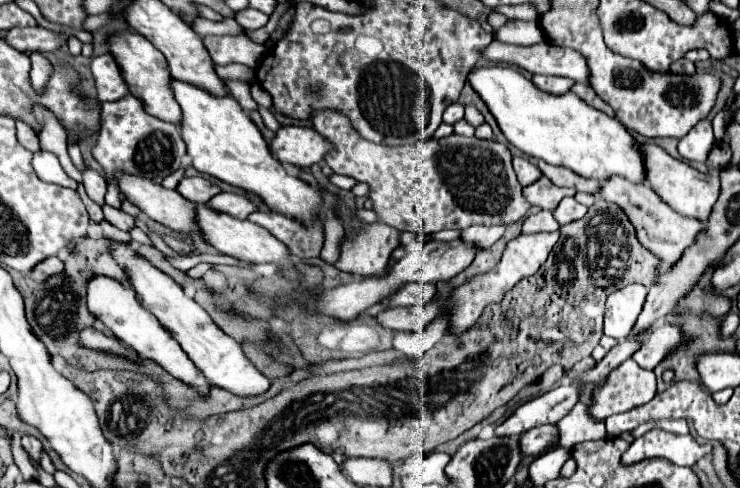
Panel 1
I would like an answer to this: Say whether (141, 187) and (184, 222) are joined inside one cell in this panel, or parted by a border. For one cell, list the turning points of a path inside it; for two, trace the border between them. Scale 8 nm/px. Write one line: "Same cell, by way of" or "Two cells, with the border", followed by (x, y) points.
Same cell, by way of (161, 206)

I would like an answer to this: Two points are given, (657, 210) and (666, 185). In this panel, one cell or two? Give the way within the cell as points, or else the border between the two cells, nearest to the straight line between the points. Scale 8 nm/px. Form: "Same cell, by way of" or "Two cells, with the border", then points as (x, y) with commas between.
Two cells, with the border (645, 181), (663, 201), (666, 201), (666, 204), (670, 205), (670, 208), (679, 212), (682, 216), (695, 218), (705, 223)

